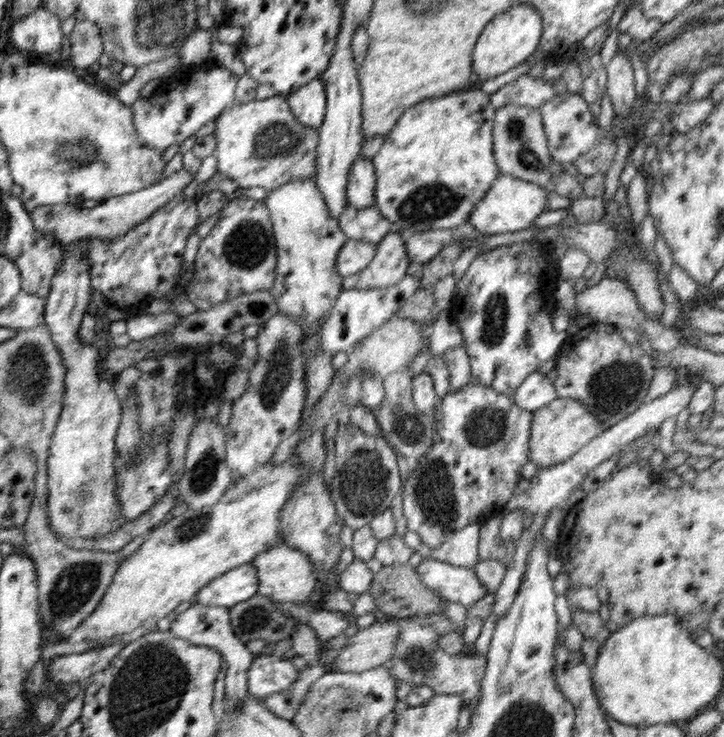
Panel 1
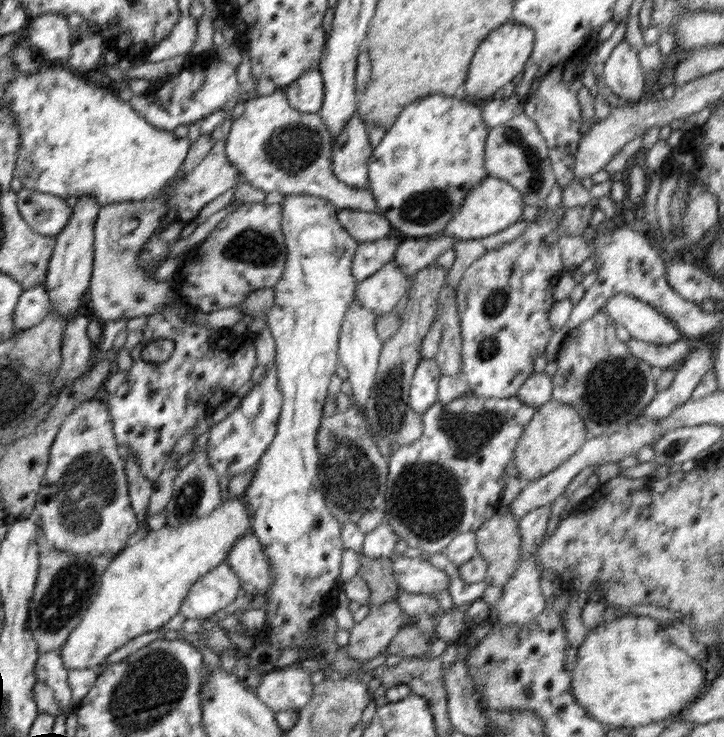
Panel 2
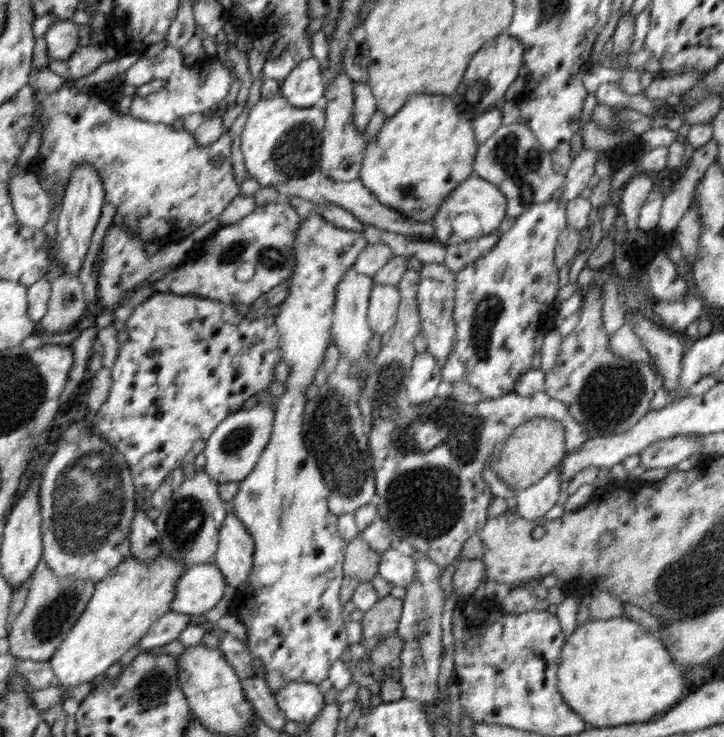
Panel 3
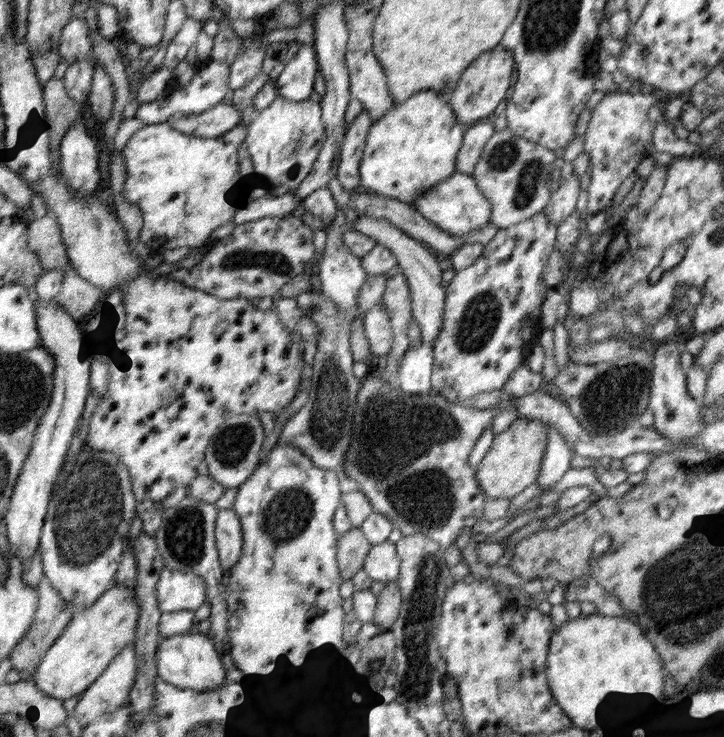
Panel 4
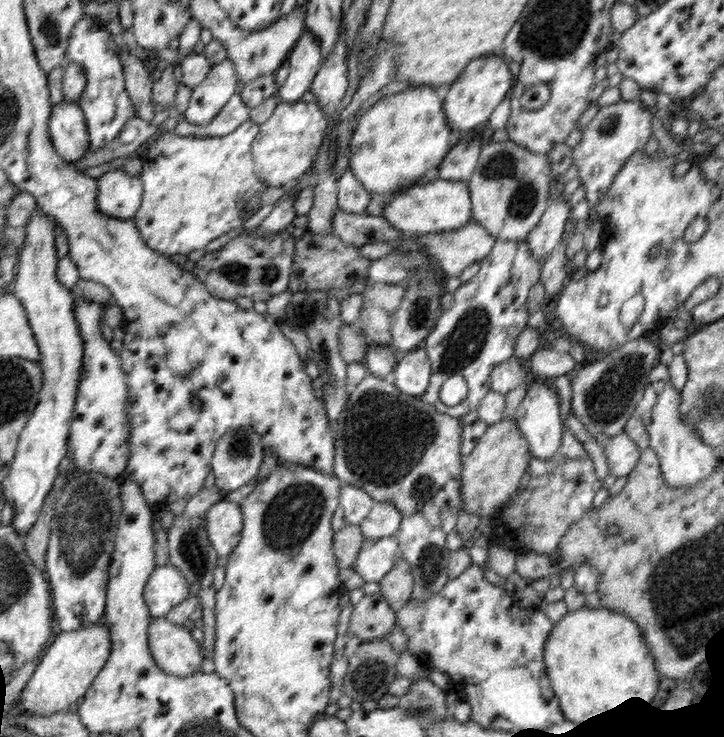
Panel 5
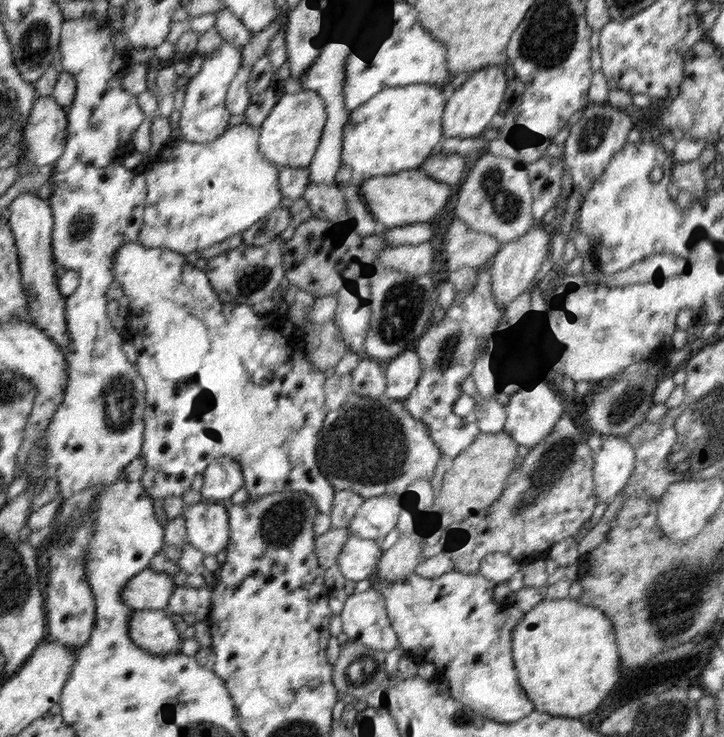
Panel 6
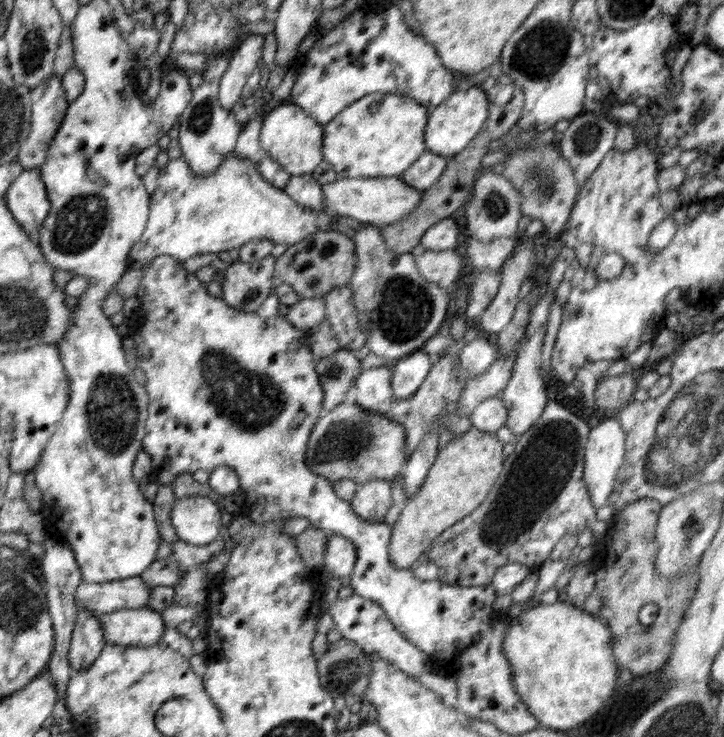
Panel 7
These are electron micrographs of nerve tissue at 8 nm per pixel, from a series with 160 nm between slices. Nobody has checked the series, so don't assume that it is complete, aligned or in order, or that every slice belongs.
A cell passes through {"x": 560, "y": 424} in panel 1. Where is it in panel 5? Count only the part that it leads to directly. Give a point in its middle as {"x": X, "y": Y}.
{"x": 495, "y": 468}

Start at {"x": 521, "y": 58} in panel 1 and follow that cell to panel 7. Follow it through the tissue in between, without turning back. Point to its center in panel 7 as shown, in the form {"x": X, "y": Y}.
{"x": 450, "y": 128}

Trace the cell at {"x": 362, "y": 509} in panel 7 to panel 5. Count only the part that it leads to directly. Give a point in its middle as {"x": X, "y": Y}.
{"x": 384, "y": 521}

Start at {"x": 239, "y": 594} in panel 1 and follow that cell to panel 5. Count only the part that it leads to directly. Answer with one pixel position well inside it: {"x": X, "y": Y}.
{"x": 166, "y": 590}

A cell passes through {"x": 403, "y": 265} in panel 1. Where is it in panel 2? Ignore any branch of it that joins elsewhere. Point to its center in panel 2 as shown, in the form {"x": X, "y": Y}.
{"x": 381, "y": 292}

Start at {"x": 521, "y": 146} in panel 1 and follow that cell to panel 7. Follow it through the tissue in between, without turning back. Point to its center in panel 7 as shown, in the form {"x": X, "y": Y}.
{"x": 494, "y": 208}

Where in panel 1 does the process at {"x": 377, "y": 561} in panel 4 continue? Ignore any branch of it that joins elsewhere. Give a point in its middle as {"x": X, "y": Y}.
{"x": 461, "y": 585}

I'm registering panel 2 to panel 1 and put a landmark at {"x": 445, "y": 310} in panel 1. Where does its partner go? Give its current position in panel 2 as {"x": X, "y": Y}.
{"x": 448, "y": 314}

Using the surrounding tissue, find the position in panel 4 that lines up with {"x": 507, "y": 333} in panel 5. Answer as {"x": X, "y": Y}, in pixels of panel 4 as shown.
{"x": 507, "y": 328}

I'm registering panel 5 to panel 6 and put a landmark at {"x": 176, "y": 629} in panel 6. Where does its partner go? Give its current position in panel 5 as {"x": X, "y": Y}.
{"x": 178, "y": 632}

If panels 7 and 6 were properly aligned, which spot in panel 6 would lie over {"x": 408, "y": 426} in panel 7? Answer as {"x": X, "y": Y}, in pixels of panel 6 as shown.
{"x": 406, "y": 430}

